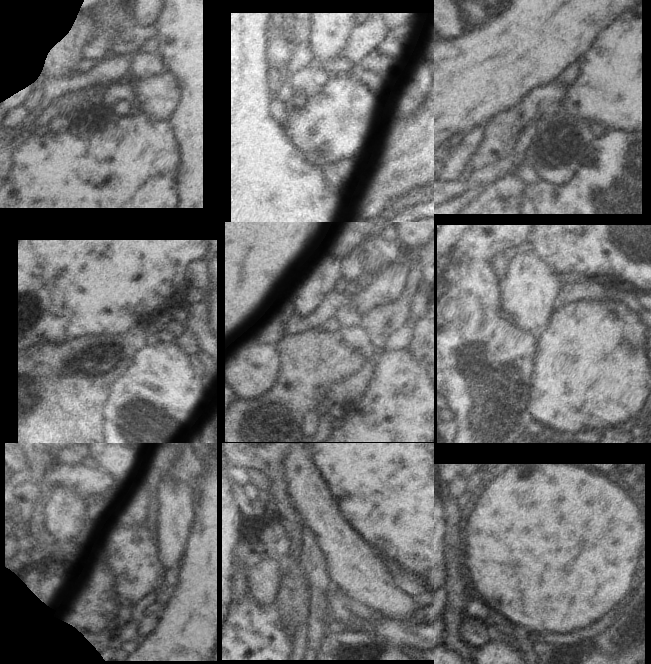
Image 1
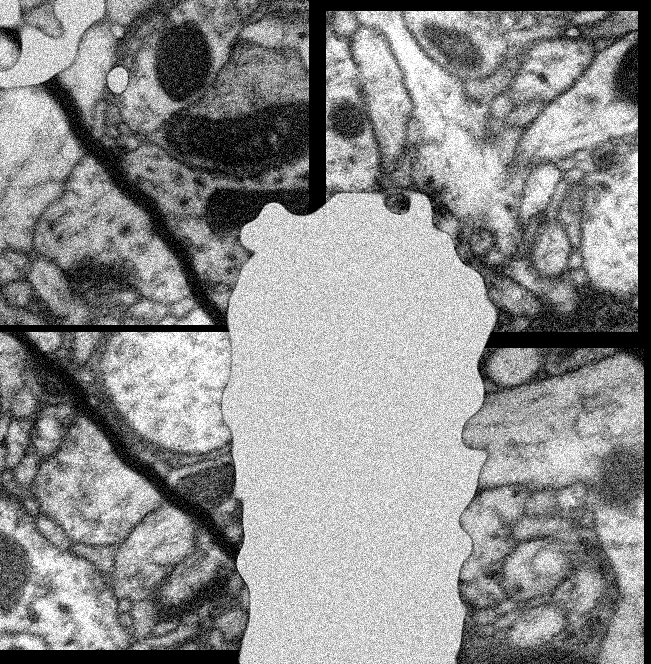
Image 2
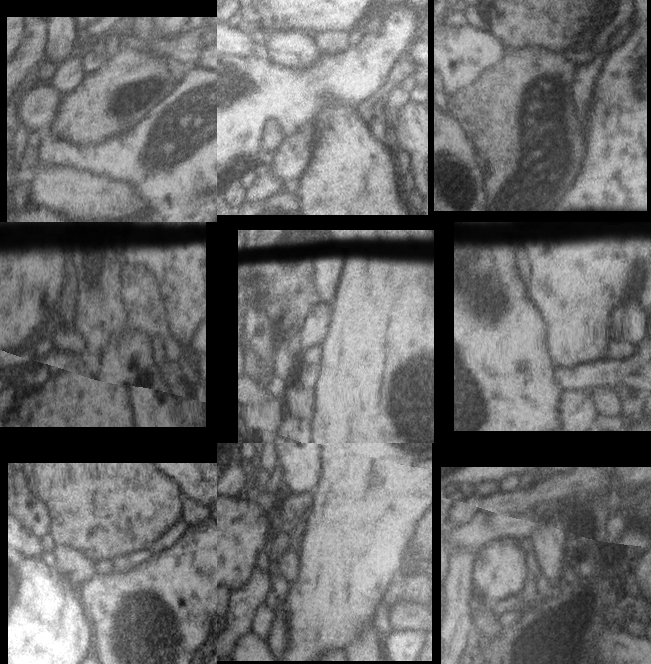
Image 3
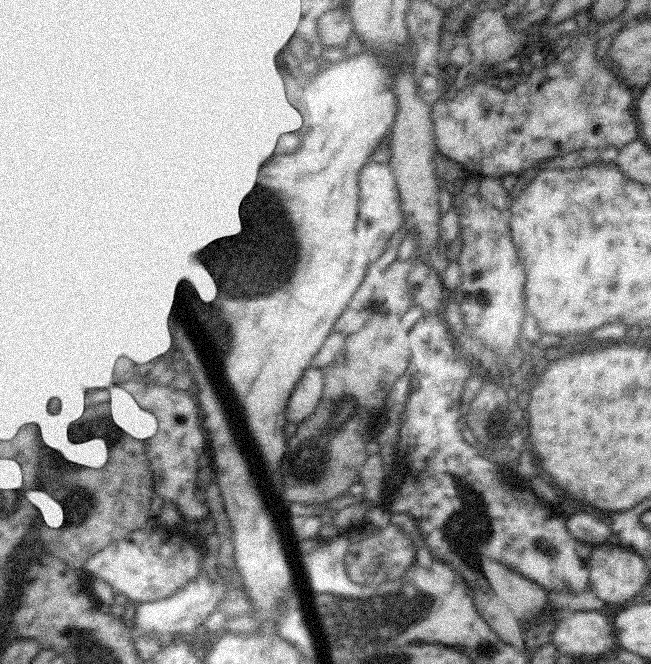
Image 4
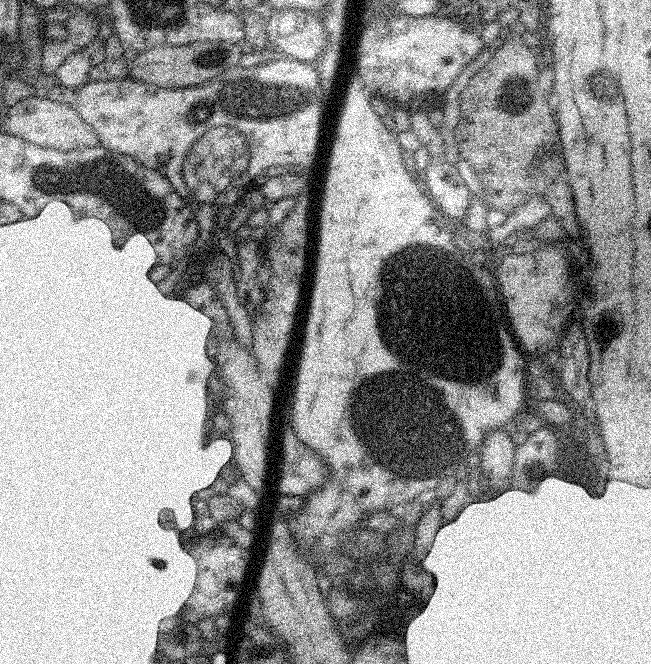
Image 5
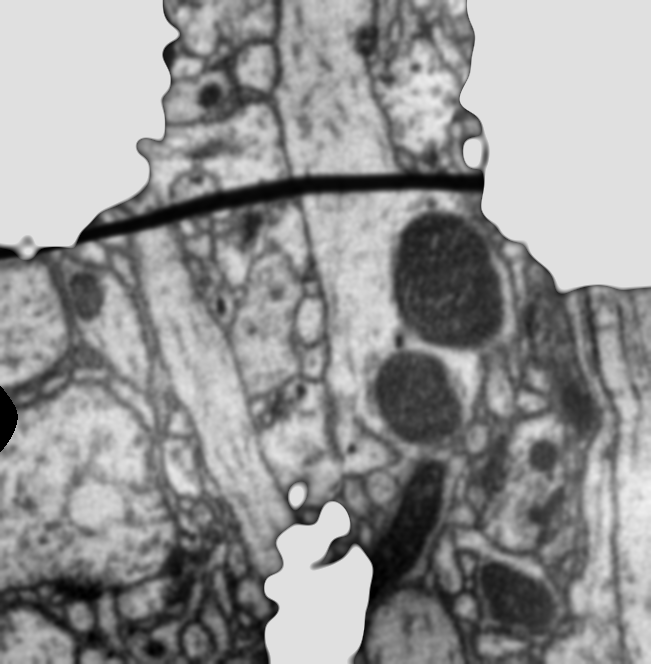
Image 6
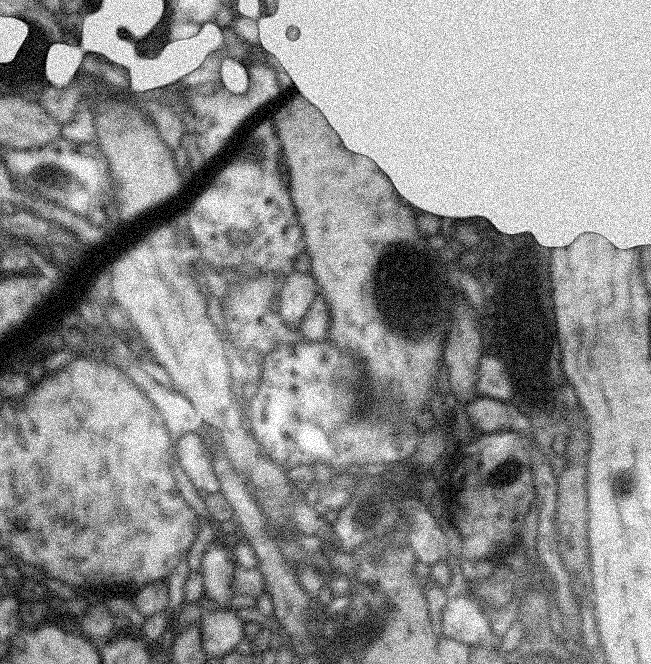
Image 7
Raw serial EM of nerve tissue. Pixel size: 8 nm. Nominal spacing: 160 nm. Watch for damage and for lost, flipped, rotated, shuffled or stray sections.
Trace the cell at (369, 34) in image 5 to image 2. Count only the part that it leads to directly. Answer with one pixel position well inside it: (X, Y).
(291, 30)

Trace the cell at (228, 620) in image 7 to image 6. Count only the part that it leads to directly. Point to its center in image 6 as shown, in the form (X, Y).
(196, 641)

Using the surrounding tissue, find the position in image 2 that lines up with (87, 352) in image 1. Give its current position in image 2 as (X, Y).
(196, 149)

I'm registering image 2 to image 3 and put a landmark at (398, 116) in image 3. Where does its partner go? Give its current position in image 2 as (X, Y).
(207, 1)

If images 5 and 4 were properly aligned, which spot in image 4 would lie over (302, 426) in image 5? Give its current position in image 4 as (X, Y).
(346, 262)

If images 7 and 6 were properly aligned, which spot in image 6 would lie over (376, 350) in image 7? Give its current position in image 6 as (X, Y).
(405, 346)

